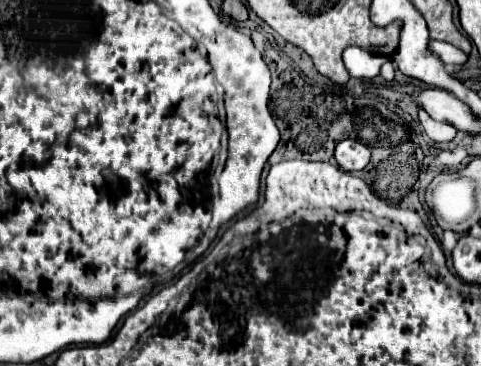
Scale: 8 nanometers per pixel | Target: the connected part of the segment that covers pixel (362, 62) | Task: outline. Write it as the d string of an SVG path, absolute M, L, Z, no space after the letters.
M347 47L343 51L343 63L351 77L355 79L373 79L379 75L379 67L387 61L385 55L369 53L361 47Z

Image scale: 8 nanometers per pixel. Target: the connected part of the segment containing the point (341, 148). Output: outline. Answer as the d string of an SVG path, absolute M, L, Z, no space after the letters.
M345 139L335 147L335 159L343 171L359 171L369 163L369 147L359 141Z

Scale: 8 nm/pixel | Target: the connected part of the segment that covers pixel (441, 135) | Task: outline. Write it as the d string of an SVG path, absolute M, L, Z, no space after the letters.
M419 111L419 123L423 125L425 129L425 135L431 139L431 141L451 141L457 133L457 129L453 125L447 125L447 123L437 123L433 121L425 111Z

